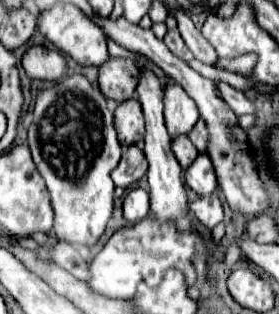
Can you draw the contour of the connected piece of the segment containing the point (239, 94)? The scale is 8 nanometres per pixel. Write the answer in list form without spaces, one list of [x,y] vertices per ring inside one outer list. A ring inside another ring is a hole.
[[[217,83],[219,85],[219,93],[221,93],[221,97],[229,103],[229,107],[235,111],[235,113],[239,113],[239,115],[247,115],[247,113],[255,113],[255,103],[251,101],[251,99],[247,99],[245,95],[243,95],[243,91],[239,91],[239,89],[233,89],[233,87],[229,87],[227,83]]]

